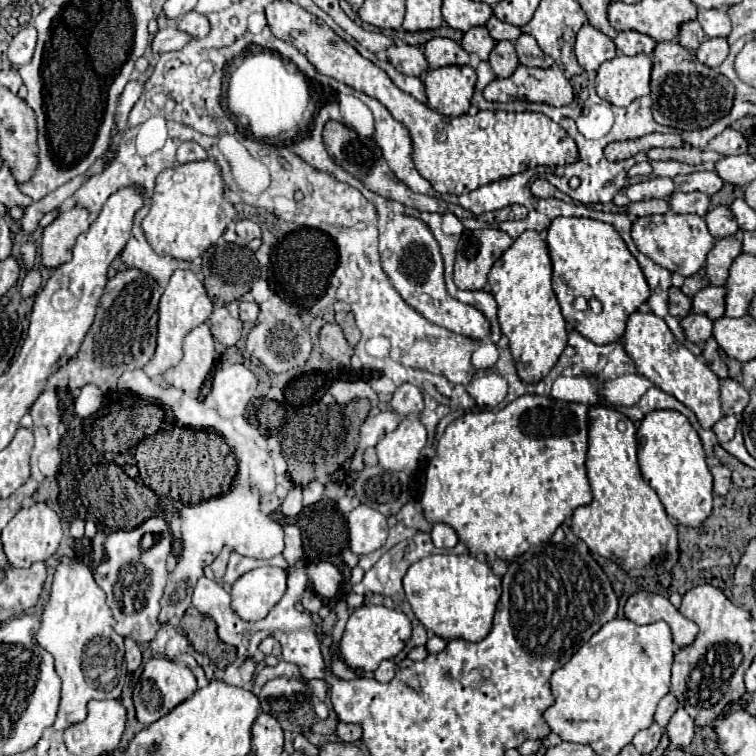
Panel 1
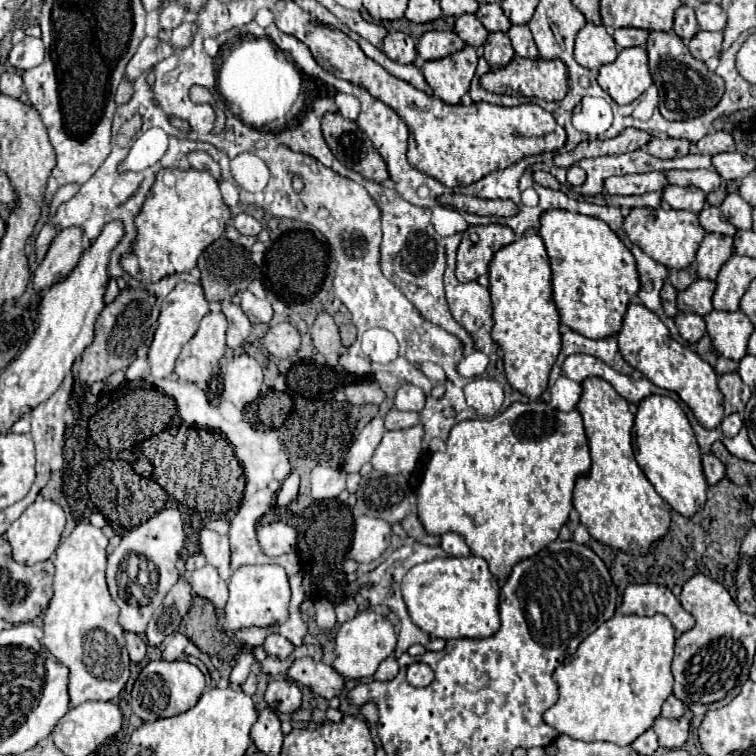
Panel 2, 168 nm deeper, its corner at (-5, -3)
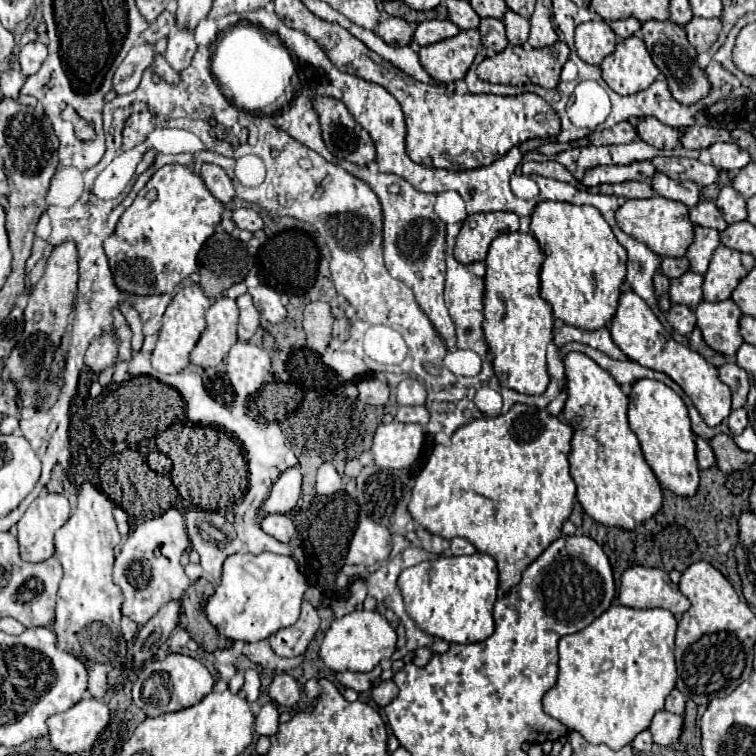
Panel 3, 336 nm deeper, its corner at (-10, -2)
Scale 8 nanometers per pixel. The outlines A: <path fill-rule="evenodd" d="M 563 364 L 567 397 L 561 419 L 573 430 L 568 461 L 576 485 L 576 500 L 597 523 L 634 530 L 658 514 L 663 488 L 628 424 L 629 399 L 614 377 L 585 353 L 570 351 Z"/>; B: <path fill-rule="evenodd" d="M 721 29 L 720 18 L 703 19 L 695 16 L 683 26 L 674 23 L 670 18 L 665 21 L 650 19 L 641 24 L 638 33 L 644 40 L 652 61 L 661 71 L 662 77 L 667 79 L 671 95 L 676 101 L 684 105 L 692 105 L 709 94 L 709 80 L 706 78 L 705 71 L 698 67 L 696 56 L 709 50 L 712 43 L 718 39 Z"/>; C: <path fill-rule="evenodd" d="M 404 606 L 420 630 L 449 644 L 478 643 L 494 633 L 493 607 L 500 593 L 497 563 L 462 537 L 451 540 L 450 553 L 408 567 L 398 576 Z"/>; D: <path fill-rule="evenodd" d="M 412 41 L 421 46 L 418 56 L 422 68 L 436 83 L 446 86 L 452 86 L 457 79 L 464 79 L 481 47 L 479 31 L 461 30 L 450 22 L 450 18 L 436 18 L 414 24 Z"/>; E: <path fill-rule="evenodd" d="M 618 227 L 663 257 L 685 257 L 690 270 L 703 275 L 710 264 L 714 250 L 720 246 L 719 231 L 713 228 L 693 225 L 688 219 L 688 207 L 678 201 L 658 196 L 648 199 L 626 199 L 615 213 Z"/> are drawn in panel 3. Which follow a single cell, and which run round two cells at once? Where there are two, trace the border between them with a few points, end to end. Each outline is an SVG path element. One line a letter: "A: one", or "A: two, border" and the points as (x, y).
A: one
B: two, border (683, 25), (687, 40), (697, 53)
C: two, border (477, 552), (463, 555), (450, 554)
D: two, border (460, 29), (452, 36), (442, 38), (436, 42), (430, 42), (421, 47)
E: two, border (693, 225), (693, 238), (685, 251), (685, 256)

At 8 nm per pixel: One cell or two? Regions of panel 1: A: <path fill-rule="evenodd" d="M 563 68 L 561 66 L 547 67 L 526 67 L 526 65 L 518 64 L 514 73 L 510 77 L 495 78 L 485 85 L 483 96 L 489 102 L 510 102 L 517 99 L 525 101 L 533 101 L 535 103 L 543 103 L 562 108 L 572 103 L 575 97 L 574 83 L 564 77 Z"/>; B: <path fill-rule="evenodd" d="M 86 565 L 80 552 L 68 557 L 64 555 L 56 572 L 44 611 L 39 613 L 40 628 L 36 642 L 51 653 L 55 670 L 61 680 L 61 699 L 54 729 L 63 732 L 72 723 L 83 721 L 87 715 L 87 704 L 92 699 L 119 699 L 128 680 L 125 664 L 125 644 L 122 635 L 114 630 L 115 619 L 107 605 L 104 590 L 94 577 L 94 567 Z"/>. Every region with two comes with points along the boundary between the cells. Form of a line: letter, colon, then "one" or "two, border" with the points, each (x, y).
A: one
B: one

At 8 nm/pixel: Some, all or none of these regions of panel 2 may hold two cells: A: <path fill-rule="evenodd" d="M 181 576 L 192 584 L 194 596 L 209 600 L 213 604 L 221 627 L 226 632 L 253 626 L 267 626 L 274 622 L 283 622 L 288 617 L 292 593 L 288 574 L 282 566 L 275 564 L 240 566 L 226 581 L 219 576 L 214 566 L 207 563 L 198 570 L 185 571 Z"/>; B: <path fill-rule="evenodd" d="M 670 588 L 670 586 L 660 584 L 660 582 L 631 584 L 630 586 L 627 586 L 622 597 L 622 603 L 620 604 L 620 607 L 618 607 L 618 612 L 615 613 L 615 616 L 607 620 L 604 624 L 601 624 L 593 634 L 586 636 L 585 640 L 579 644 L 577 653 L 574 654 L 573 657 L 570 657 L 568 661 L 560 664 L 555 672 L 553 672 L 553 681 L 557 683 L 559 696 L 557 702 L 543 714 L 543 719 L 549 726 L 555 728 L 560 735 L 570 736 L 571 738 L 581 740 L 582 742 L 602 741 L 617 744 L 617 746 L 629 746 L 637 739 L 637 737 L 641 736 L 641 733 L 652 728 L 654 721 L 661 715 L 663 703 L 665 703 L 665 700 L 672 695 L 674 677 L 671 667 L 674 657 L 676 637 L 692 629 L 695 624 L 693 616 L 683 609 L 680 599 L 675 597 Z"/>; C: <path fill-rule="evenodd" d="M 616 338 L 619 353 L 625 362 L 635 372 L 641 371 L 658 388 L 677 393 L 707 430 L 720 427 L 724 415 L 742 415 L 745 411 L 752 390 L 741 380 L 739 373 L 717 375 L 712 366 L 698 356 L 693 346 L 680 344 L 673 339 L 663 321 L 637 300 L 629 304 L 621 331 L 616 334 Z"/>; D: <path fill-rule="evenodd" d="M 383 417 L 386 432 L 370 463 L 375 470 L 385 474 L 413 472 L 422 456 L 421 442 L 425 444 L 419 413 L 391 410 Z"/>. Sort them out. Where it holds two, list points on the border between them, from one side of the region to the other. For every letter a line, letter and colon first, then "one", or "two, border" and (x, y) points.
A: two, border (228, 581), (228, 595), (221, 622)
B: two, border (618, 612), (647, 616), (662, 613), (670, 621), (676, 636)
C: two, border (719, 376), (717, 378), (717, 386), (723, 397), (724, 414)
D: two, border (419, 423), (406, 428), (386, 431)

